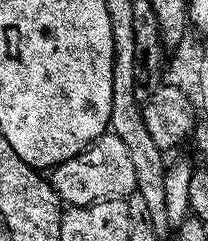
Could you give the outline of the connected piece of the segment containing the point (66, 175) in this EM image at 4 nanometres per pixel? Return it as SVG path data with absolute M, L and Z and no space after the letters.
M112 134L99 137L77 156L56 165L51 172L51 183L58 198L75 208L96 204L98 200L125 200L138 191L131 154L127 154L125 143Z

